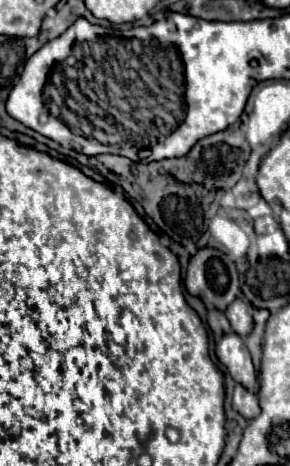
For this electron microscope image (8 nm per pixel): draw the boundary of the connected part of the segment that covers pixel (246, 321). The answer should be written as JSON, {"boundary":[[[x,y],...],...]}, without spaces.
{"boundary":[[[237,298],[231,306],[227,306],[225,316],[227,316],[227,320],[229,320],[235,334],[239,334],[241,338],[247,338],[251,334],[253,318],[251,318],[251,314],[247,310],[247,300]]]}

